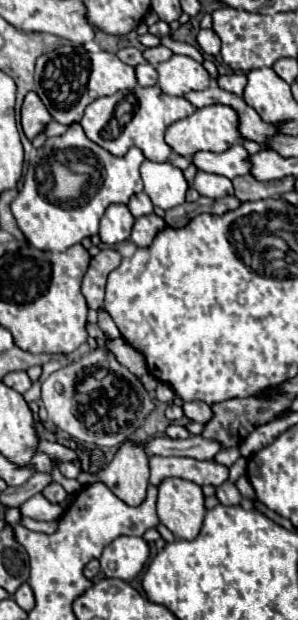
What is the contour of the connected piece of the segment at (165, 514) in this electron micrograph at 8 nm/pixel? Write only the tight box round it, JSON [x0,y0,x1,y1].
[157,478,205,540]

